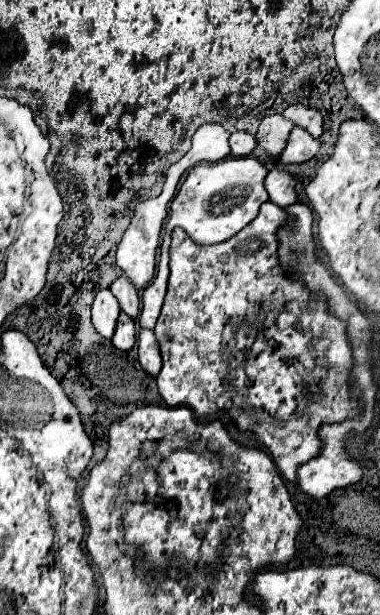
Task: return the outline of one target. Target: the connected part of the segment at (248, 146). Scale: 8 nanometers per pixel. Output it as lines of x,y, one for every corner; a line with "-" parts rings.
233,133
229,137
229,147
231,147
231,155
233,157
245,157
255,149
255,137
249,133

